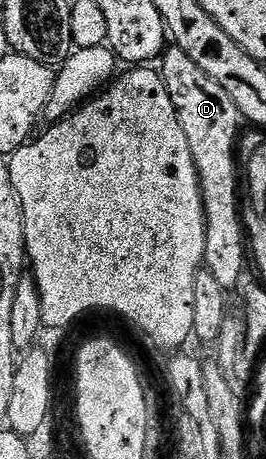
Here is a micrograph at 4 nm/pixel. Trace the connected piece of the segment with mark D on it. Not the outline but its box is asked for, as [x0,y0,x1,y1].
[159,45,247,290]

